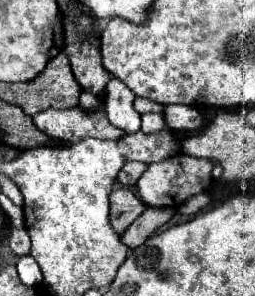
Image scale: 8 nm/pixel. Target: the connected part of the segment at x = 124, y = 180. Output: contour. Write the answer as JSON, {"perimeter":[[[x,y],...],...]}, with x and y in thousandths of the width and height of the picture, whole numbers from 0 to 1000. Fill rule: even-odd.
{"perimeter":[[[510,544],[510,551],[494,551],[494,557],[471,571],[471,584],[463,584],[455,605],[463,605],[478,625],[525,625],[565,578],[573,578],[573,557],[565,557],[565,551]]]}

